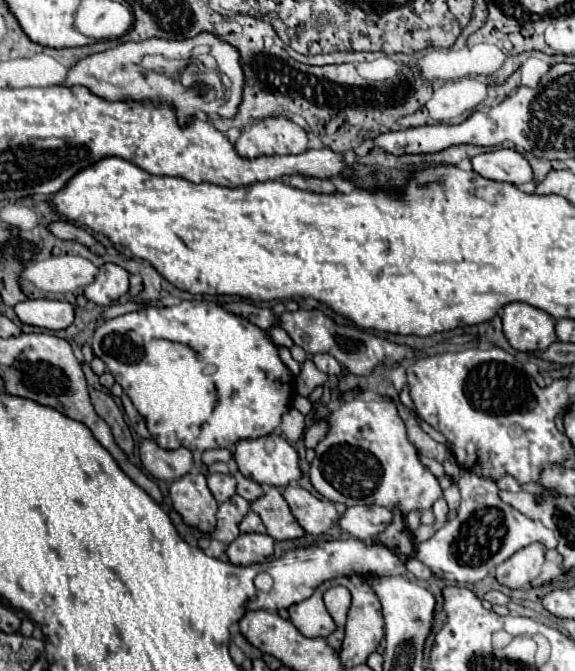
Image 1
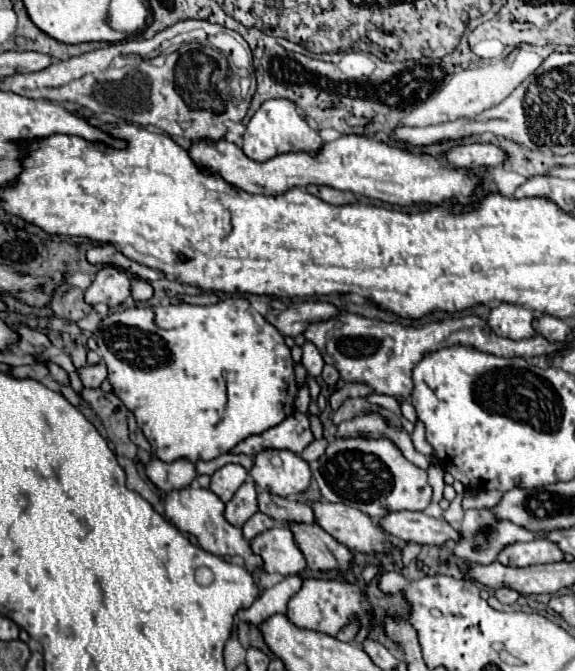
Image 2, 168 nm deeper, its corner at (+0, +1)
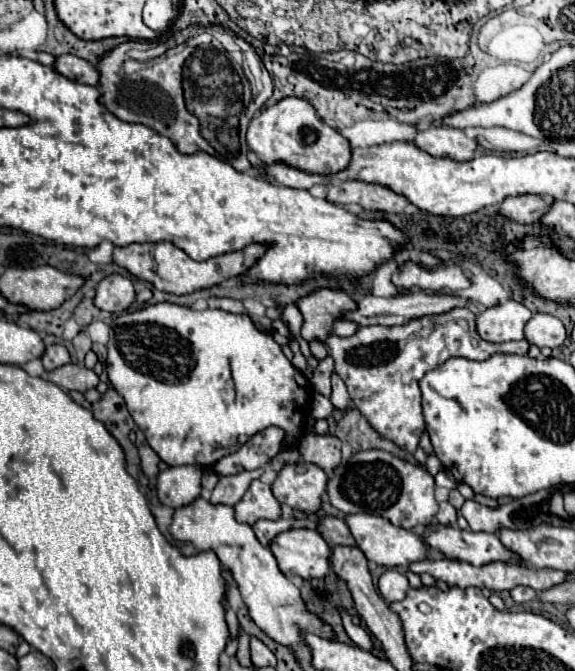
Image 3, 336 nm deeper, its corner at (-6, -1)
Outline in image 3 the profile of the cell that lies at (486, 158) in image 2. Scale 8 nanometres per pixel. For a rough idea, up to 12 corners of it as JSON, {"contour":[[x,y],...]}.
{"contour":[[446,124],[418,130],[414,146],[432,156],[470,160],[476,140]]}

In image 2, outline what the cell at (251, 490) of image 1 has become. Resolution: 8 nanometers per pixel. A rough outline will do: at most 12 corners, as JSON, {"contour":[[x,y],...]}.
{"contour":[[258,490],[258,510],[276,522],[314,522],[308,504]]}

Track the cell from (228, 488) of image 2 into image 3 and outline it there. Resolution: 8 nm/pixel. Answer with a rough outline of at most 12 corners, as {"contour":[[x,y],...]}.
{"contour":[[262,468],[222,476],[210,504],[234,506]]}

